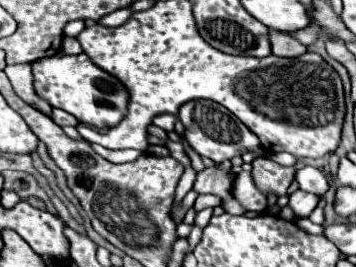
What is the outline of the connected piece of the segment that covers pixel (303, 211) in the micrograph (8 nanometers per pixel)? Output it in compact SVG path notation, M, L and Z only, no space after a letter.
M295 191L289 195L289 207L293 209L293 213L297 217L309 217L309 213L317 207L319 199L313 193L305 193L305 191Z

